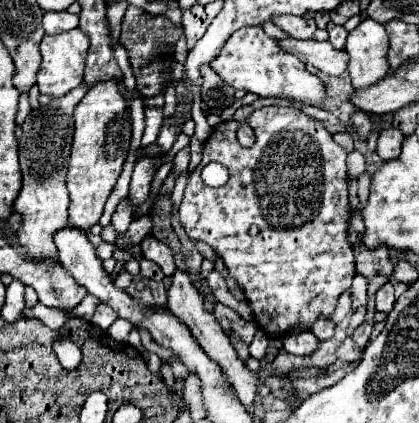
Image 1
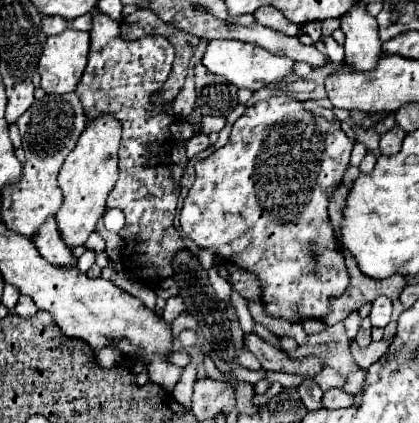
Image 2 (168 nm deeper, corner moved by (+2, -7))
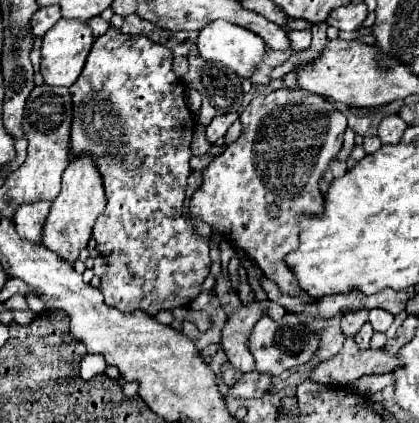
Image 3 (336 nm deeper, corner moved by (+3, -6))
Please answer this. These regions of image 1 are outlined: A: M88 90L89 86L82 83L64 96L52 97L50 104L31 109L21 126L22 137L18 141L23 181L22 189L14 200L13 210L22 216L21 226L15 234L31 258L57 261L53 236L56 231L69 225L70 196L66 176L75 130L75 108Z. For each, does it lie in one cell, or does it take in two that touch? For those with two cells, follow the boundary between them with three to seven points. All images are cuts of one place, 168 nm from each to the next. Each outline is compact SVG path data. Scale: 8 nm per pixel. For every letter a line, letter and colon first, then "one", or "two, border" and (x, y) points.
A: one

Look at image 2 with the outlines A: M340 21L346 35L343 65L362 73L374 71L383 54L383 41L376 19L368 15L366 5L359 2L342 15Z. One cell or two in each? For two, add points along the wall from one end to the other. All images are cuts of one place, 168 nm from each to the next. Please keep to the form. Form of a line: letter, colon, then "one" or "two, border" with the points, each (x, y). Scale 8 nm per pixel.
A: one

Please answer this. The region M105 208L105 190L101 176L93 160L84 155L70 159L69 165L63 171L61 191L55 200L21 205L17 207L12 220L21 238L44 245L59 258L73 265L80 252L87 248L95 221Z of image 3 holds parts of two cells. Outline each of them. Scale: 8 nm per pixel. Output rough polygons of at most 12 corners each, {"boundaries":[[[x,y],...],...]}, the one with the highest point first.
{"boundaries":[[[71,158],[41,245],[73,265],[105,208],[93,160]],[[52,201],[17,207],[12,218],[17,234],[41,244]]]}

